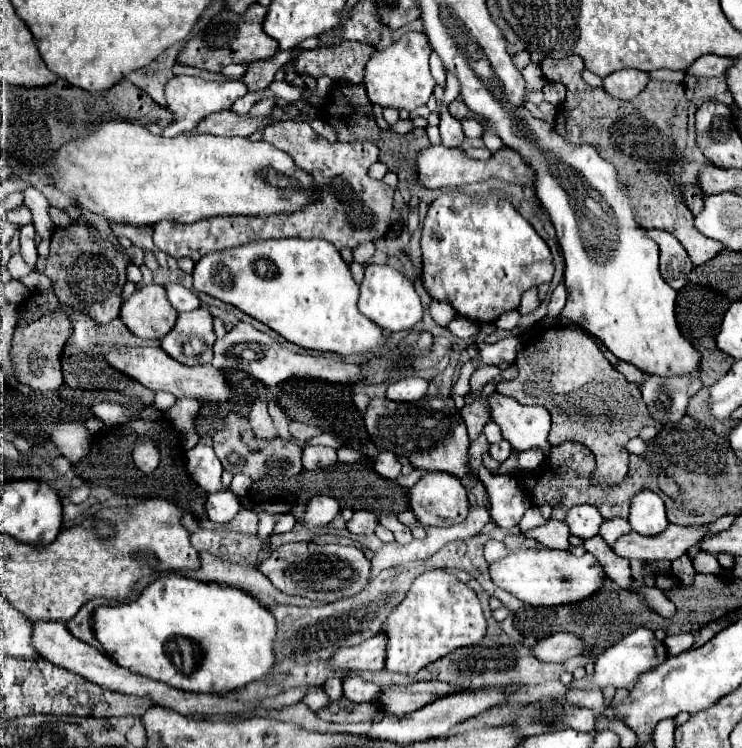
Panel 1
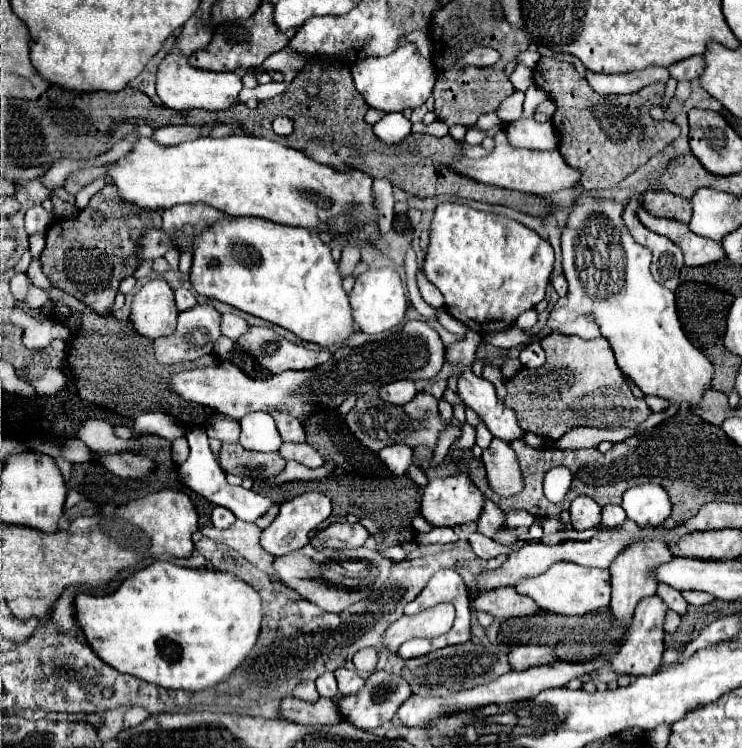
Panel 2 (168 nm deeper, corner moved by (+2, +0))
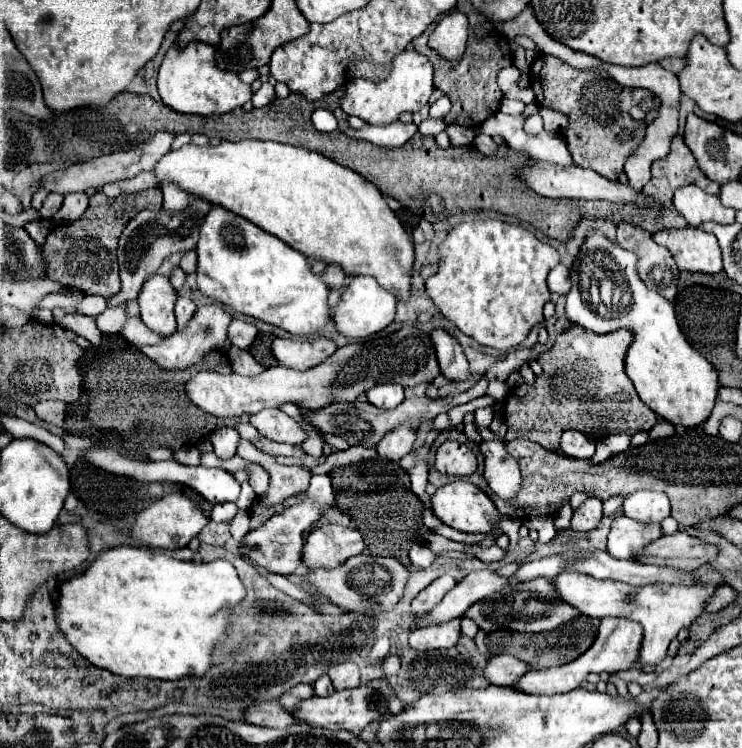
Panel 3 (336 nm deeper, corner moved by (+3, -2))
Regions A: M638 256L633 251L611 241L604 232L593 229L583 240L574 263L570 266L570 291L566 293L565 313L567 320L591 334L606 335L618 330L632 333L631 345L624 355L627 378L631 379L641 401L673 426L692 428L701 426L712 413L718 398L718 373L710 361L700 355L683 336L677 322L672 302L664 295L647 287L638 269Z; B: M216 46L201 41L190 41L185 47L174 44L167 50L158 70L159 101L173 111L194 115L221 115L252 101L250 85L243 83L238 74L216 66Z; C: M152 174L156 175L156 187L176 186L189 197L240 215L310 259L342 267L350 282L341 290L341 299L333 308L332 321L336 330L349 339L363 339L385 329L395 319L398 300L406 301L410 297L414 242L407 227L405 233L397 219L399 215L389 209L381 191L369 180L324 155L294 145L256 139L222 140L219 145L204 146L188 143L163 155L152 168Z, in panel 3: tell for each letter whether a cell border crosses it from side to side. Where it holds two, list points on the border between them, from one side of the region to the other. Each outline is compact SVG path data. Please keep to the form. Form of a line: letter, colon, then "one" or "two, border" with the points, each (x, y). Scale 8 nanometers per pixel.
A: one
B: one
C: two, border (349, 277), (357, 274), (369, 274), (398, 299)

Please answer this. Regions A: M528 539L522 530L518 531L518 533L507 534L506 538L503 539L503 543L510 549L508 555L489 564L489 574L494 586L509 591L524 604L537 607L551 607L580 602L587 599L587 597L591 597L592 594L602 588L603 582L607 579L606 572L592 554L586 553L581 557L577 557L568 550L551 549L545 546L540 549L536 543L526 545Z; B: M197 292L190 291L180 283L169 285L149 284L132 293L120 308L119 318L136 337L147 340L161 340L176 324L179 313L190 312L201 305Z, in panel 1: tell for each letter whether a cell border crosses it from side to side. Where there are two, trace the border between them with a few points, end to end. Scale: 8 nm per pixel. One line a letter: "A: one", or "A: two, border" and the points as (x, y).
A: one
B: two, border (165, 287), (166, 298), (178, 313)

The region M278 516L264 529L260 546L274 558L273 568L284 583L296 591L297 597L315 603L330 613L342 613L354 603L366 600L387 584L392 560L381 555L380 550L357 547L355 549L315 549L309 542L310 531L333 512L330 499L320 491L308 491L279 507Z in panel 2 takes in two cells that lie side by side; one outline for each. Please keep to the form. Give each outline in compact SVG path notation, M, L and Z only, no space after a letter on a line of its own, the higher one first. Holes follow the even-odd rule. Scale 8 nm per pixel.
M308 491L295 499L288 500L279 507L278 516L270 523L270 526L264 529L260 537L260 546L272 557L281 557L284 554L292 553L302 549L309 543L310 531L316 530L316 527L325 519L328 519L333 512L330 499L325 493L320 491Z
M310 542L302 549L275 557L273 568L284 583L296 591L297 597L315 603L330 613L342 613L354 603L366 600L387 584L392 560L381 555L380 550L357 547L355 549L315 549Z

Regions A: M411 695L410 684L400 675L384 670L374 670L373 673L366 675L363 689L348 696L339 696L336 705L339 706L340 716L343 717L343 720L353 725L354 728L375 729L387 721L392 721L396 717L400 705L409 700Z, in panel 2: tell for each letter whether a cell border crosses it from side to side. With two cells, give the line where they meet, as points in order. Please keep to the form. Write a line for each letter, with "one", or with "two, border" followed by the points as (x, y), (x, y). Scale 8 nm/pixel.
A: one

